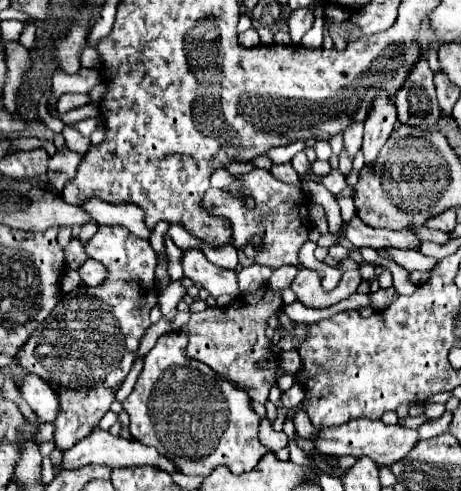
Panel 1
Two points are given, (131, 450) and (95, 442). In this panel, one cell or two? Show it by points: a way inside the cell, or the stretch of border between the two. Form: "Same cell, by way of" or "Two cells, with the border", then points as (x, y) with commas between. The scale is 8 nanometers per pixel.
Same cell, by way of (113, 445)

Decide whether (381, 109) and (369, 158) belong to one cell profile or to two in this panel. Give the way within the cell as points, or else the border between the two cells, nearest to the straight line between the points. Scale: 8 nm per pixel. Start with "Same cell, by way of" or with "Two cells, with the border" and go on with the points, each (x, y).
Same cell, by way of (374, 134)

